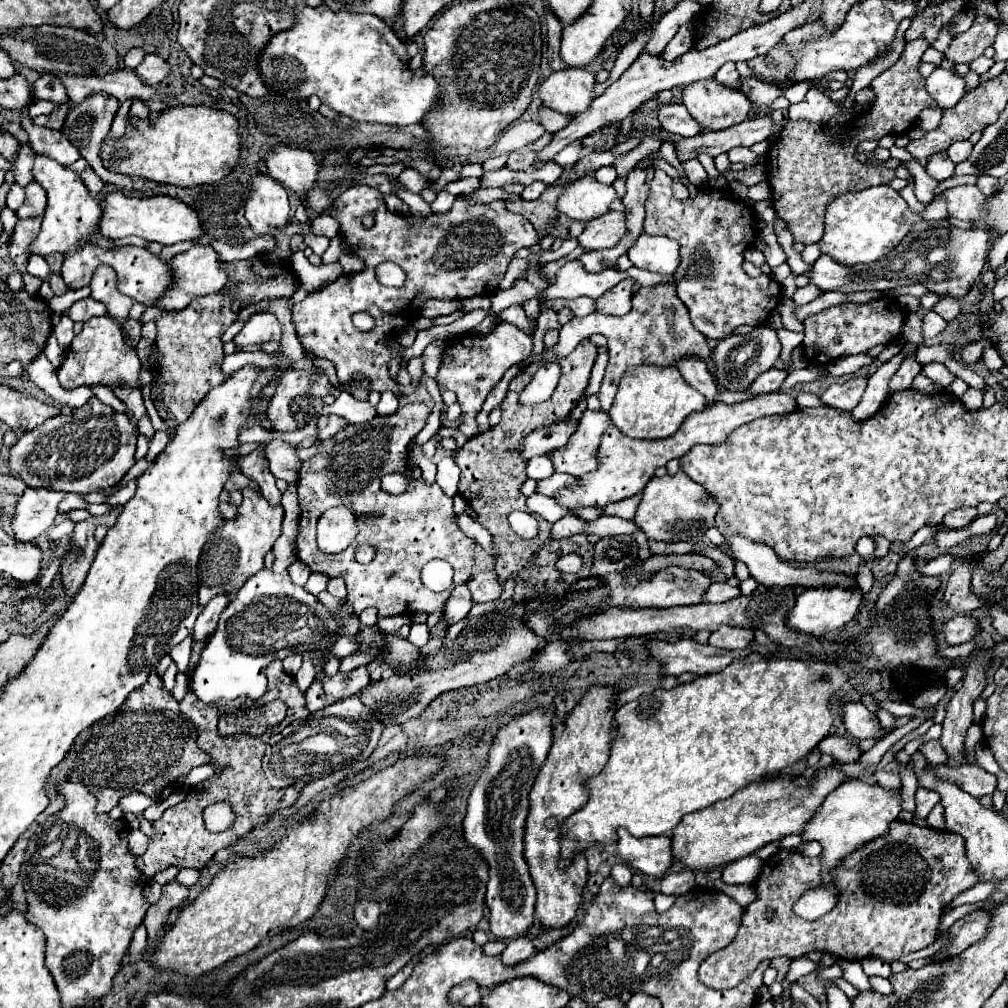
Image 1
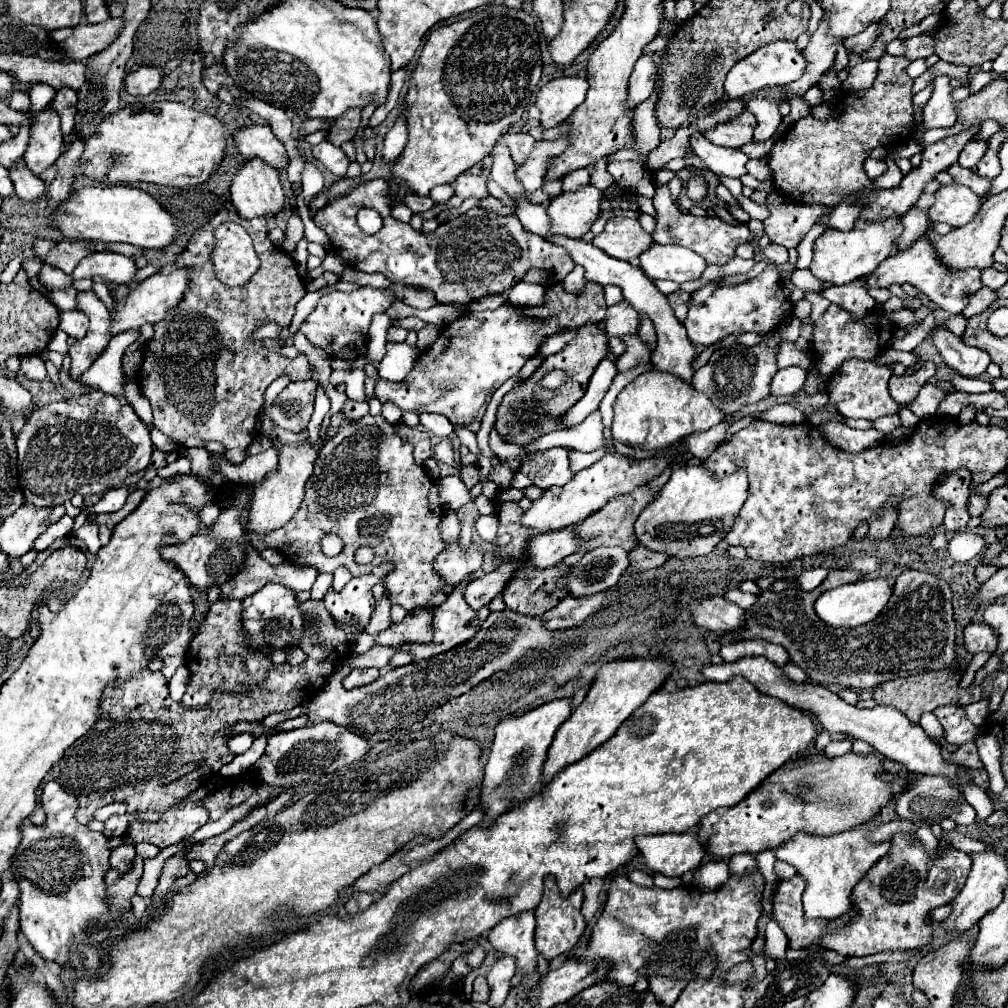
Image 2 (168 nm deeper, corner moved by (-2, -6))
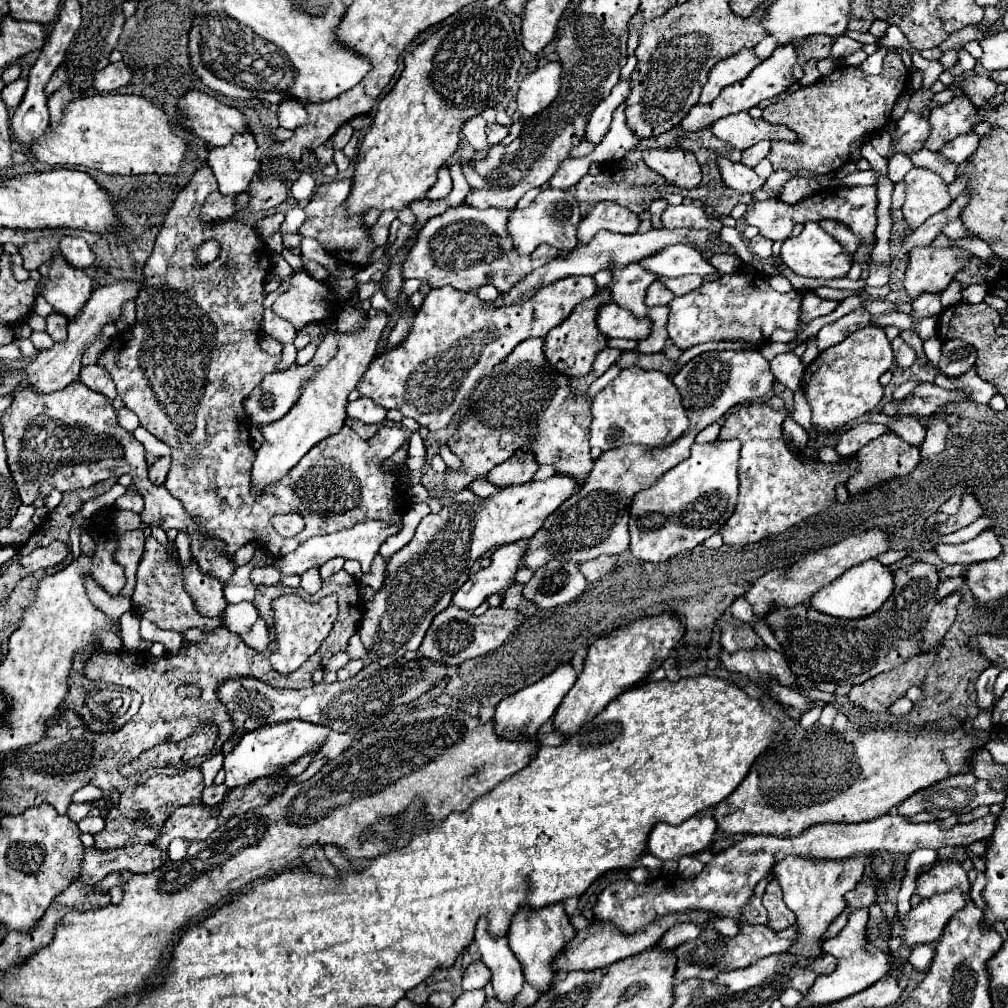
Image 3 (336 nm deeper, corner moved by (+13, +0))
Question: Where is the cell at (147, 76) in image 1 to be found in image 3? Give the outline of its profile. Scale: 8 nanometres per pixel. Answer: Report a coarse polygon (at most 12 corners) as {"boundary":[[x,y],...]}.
{"boundary":[[115,62],[97,72],[93,88],[113,92],[127,86],[131,70]]}

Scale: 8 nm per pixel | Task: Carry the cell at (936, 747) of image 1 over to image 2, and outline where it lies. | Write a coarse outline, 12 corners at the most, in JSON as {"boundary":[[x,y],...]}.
{"boundary":[[974,742],[956,752],[942,748],[942,758],[966,768],[984,768]]}

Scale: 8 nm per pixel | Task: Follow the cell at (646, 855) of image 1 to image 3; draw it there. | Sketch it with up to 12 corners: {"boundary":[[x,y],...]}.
{"boundary":[[691,816],[679,826],[657,824],[647,852],[661,862],[707,850],[717,822]]}

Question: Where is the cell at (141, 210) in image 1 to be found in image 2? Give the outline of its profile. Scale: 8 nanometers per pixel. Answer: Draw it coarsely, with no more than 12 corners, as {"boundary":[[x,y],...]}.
{"boundary":[[74,192],[50,218],[70,240],[166,248],[178,226],[148,192]]}

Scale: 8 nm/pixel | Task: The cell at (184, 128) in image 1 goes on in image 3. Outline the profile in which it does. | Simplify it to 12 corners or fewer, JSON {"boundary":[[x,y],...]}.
{"boundary":[[141,96],[71,100],[39,162],[177,174],[187,144]]}

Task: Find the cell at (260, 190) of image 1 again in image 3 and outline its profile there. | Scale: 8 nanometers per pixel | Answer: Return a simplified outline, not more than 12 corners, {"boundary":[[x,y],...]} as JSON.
{"boundary":[[253,134],[211,148],[221,194],[245,192],[261,164]]}

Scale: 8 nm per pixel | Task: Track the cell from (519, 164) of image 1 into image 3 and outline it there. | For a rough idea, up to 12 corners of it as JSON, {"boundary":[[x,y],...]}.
{"boundary":[[487,124],[487,142],[499,144],[507,134],[507,126]]}

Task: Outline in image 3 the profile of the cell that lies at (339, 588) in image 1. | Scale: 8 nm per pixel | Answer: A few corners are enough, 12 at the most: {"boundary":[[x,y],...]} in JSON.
{"boundary":[[343,558],[325,562],[319,572],[327,580],[331,574],[343,568]]}

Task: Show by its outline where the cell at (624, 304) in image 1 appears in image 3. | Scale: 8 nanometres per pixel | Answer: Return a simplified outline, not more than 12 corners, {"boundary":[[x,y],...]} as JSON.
{"boundary":[[617,304],[601,306],[607,338],[645,340],[653,326]]}

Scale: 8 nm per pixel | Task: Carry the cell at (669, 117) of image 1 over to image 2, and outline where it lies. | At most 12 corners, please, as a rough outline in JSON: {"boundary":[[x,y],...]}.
{"boundary":[[702,134],[690,148],[718,176],[746,174],[748,156],[738,148],[714,146]]}

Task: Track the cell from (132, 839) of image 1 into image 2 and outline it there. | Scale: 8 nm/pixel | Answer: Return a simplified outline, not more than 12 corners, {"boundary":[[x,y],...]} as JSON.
{"boundary":[[132,844],[112,850],[110,864],[118,870],[128,870],[136,856]]}

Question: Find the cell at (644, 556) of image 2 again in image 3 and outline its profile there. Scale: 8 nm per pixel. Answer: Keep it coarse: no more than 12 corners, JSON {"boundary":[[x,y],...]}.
{"boundary":[[617,556],[579,564],[581,574],[589,582],[605,576],[615,564]]}

